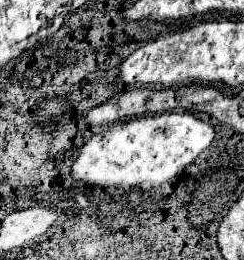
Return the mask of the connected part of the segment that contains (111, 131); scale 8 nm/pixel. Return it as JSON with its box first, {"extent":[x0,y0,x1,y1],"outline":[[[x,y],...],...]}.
{"extent":[71,113,214,189],"outline":[[[162,113],[154,117],[119,123],[92,135],[80,149],[71,167],[71,176],[90,186],[110,186],[126,189],[144,185],[158,189],[176,175],[184,173],[194,159],[212,143],[214,127],[196,119],[190,113]]]}

